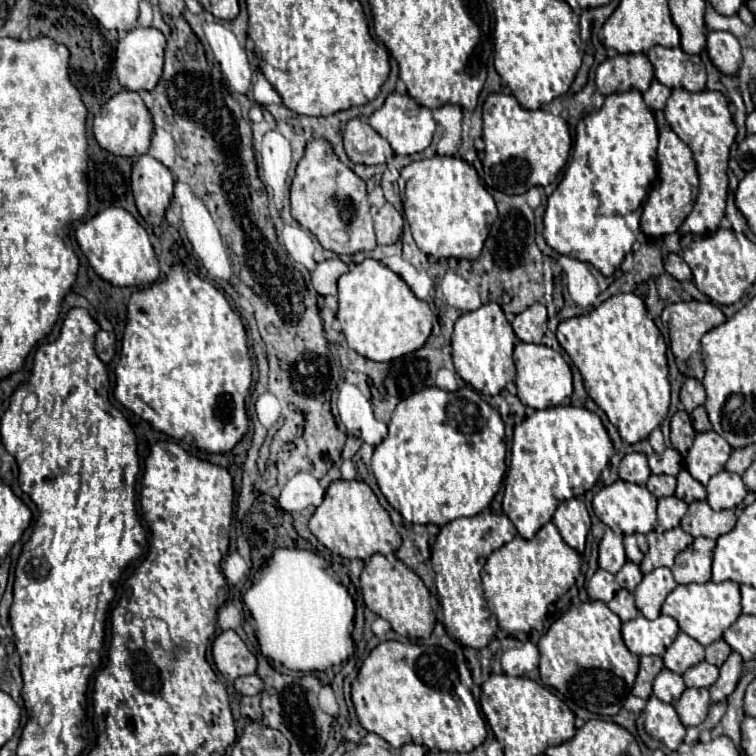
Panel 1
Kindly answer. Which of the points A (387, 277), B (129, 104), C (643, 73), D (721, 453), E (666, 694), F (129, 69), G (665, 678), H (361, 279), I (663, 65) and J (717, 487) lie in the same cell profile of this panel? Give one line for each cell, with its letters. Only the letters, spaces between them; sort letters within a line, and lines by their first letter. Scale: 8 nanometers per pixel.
A H
B
C
D
E G
F
I
J

